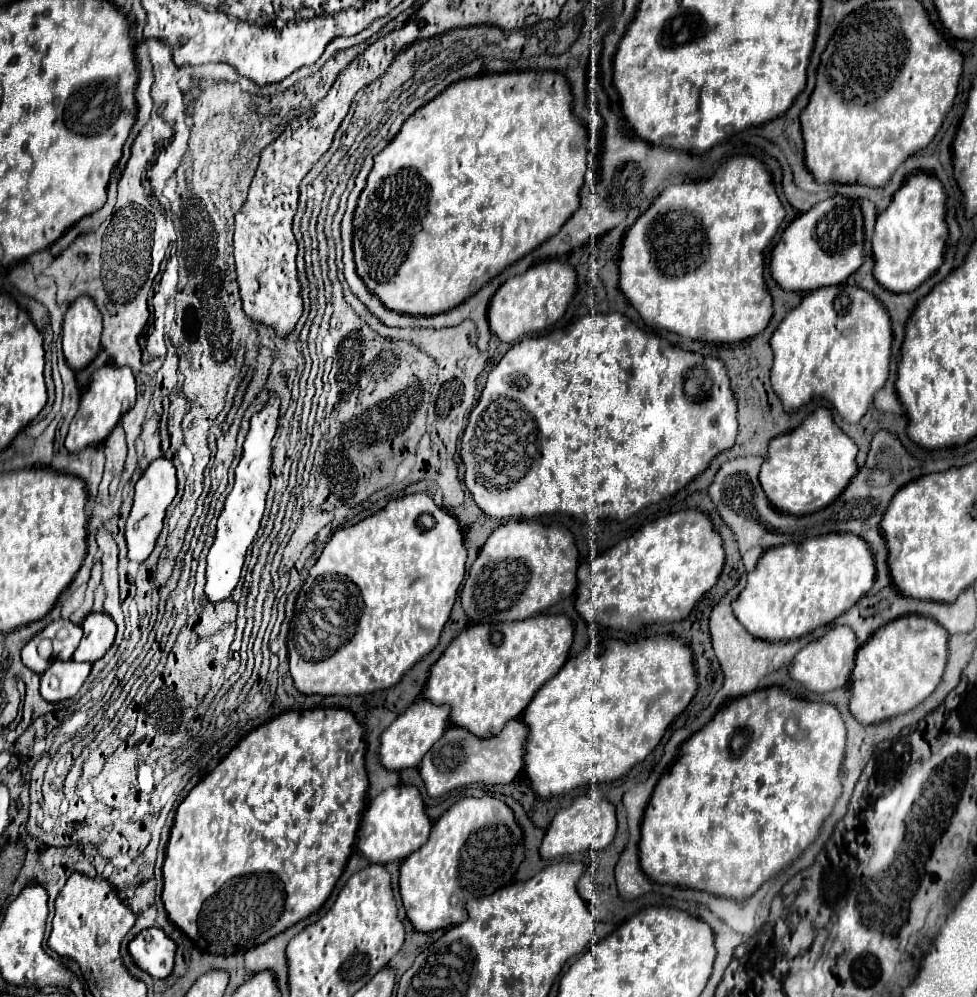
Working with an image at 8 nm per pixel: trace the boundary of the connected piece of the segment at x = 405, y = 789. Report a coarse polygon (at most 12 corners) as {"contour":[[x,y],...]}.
{"contour":[[413,785],[379,793],[357,849],[369,863],[401,861],[427,843],[431,819]]}

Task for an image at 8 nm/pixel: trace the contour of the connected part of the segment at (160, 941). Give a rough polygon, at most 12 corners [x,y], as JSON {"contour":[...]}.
{"contour":[[159,927],[141,931],[129,953],[153,979],[169,977],[175,941]]}

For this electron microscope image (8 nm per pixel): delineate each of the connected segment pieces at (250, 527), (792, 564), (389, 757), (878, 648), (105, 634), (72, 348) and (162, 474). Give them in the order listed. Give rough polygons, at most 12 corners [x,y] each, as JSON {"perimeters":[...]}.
{"perimeters":[[[279,399],[253,415],[207,555],[209,601],[239,583],[269,489]],[[829,533],[767,549],[733,603],[757,639],[833,623],[875,581],[869,545]],[[417,699],[381,735],[381,765],[417,767],[449,705]],[[905,615],[855,655],[851,713],[907,713],[939,685],[949,633]],[[107,613],[83,619],[83,639],[73,653],[95,663],[113,645],[117,627]],[[77,297],[63,321],[63,353],[73,371],[101,349],[101,313]],[[155,459],[135,485],[125,539],[131,561],[151,555],[177,495],[173,463]]]}

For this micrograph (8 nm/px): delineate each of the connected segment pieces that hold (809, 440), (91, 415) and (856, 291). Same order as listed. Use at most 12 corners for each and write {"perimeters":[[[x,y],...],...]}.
{"perimeters":[[[815,409],[769,443],[759,481],[785,513],[831,505],[857,445]],[[99,367],[65,447],[99,445],[135,405],[129,367]],[[811,291],[775,329],[787,411],[859,423],[885,385],[891,319],[869,291]]]}

